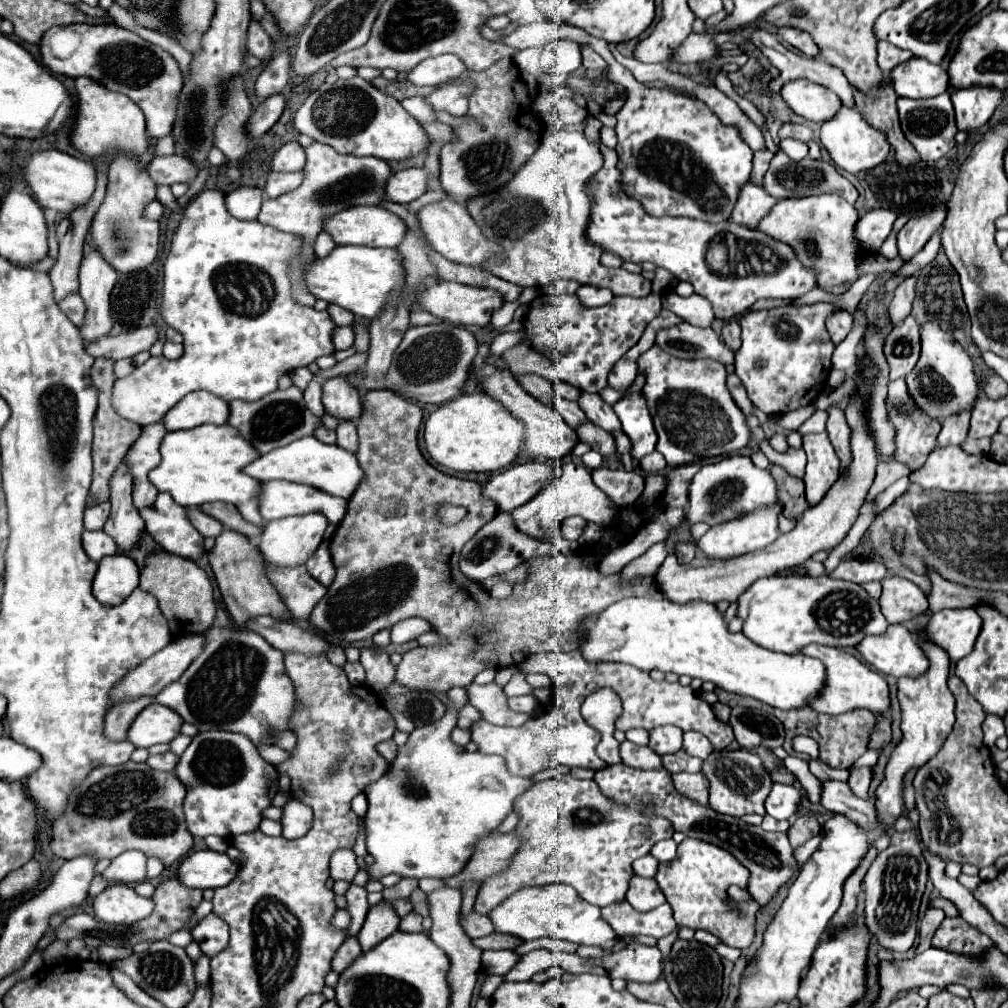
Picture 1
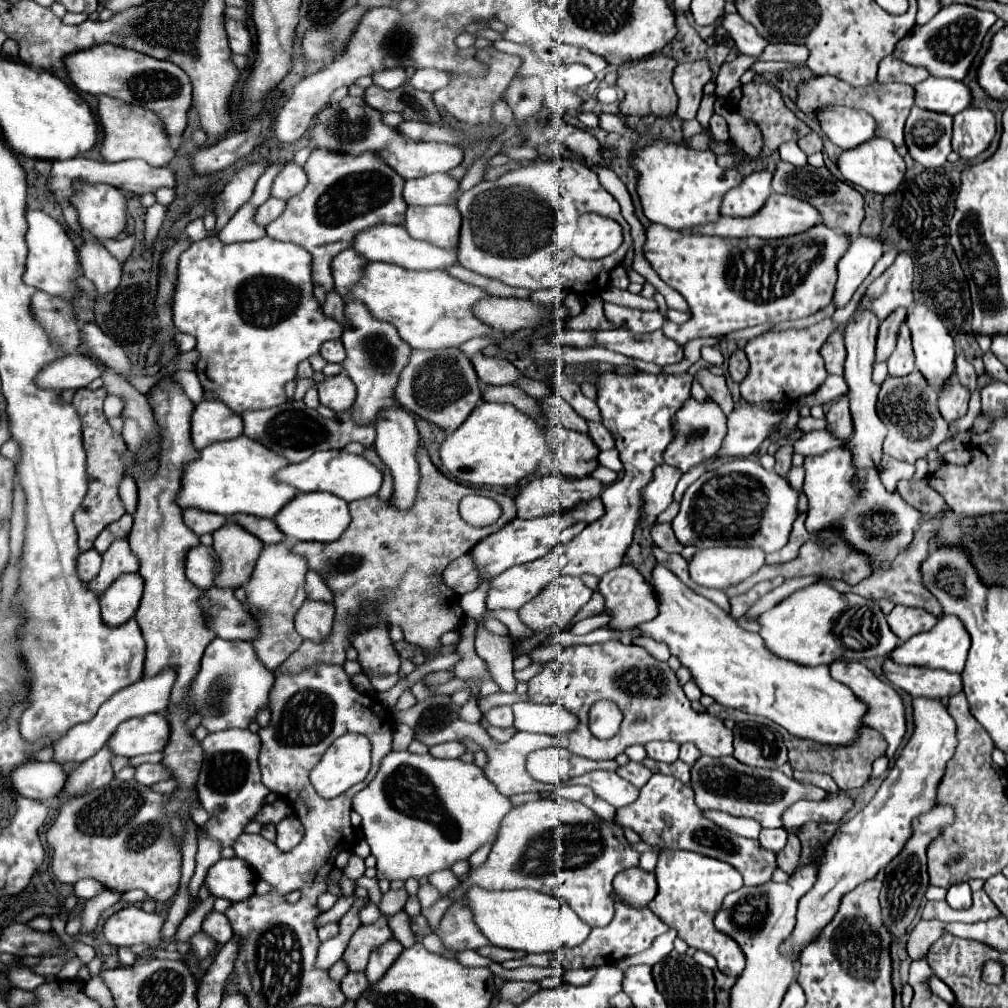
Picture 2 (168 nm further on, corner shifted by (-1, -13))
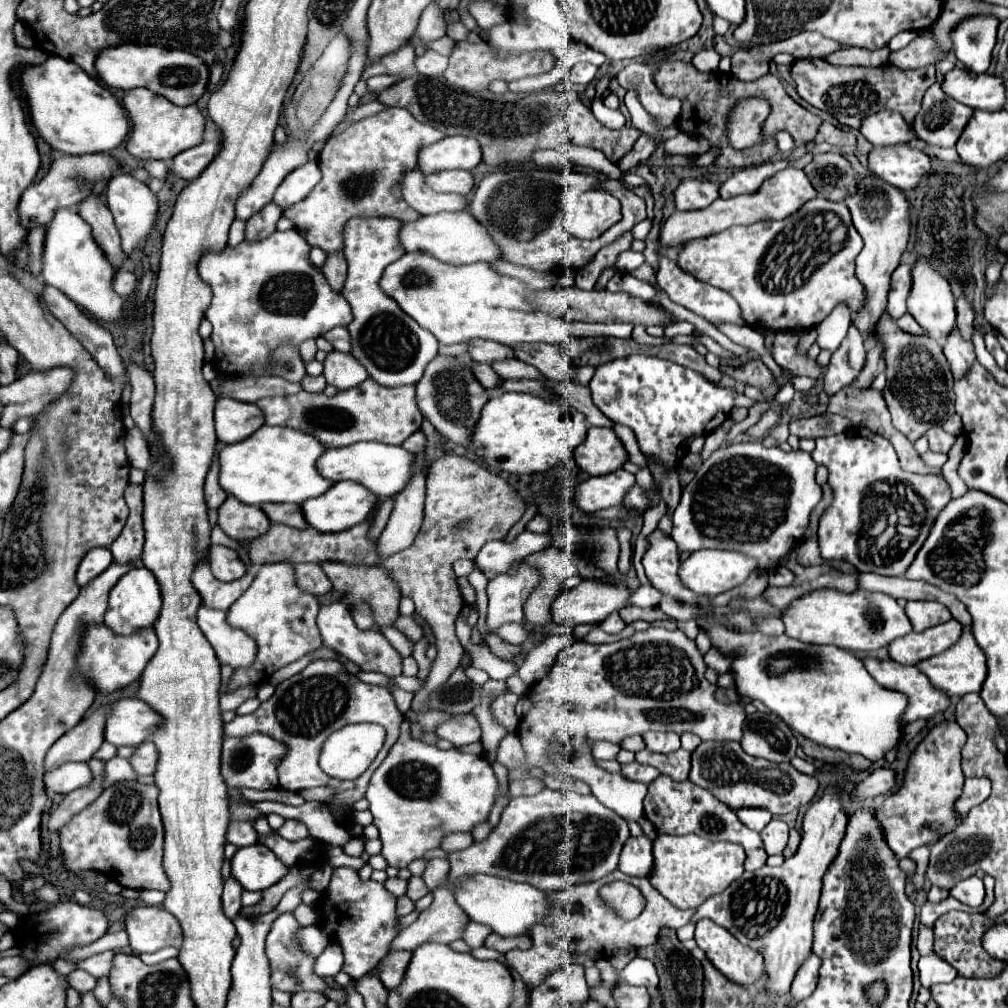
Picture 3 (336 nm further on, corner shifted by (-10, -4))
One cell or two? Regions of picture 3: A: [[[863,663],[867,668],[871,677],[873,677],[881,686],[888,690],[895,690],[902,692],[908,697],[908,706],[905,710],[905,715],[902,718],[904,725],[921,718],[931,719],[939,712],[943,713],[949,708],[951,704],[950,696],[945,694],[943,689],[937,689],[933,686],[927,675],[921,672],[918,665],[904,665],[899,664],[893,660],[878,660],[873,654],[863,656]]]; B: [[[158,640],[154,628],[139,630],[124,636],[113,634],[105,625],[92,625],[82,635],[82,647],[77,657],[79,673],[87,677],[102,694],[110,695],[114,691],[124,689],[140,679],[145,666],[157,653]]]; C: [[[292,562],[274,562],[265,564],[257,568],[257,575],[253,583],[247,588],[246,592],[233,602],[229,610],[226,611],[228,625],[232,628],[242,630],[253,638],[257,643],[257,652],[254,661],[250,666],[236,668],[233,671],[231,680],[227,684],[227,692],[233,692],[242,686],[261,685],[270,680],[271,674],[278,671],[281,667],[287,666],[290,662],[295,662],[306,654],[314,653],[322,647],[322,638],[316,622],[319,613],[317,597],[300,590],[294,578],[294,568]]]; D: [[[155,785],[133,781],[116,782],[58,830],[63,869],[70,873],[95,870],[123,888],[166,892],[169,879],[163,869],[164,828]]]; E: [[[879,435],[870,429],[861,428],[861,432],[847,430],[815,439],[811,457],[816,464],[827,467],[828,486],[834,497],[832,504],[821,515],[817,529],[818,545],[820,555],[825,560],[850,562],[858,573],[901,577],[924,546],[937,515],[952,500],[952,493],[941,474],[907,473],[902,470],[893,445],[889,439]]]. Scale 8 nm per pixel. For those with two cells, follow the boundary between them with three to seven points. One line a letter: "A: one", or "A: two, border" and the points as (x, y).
A: one
B: one
C: one
D: one
E: one

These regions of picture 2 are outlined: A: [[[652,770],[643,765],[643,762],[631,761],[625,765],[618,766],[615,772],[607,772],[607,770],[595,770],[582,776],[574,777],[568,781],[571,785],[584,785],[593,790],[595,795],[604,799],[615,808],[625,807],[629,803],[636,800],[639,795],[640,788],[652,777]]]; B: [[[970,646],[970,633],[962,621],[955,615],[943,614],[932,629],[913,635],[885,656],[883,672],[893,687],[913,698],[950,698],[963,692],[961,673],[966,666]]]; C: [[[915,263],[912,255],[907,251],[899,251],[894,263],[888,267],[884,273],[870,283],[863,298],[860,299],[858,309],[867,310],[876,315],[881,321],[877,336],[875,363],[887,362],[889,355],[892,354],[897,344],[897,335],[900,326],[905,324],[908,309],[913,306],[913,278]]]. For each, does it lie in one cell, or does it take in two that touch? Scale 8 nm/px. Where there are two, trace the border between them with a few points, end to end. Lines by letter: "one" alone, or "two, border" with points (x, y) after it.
A: two, border (615, 772), (627, 780), (639, 788)
B: two, border (888, 656), (900, 664), (929, 666), (960, 674)
C: two, border (907, 309), (904, 306), (896, 307), (881, 321)

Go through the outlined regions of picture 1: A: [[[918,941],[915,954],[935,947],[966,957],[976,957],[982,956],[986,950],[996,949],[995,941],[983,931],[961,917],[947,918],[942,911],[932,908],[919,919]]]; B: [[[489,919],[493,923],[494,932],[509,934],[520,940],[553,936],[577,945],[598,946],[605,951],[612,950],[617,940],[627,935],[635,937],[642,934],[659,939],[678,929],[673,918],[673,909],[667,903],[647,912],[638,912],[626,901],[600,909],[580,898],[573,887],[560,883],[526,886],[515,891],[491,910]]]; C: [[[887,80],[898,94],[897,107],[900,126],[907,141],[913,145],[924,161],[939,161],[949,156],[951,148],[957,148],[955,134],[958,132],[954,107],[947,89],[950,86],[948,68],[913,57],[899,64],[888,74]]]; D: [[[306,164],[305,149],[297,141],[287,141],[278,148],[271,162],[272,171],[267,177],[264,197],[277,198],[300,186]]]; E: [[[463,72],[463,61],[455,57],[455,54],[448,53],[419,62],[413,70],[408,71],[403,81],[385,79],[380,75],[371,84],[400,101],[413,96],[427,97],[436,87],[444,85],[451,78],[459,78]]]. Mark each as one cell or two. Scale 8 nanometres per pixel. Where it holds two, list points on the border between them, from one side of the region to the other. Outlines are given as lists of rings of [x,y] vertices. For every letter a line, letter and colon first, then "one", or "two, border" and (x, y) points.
A: two, border (945, 916), (932, 936), (932, 946)
B: two, border (600, 909), (600, 915), (617, 939)
C: two, border (946, 91), (930, 97), (898, 97)
D: two, border (272, 171), (287, 171), (301, 171)
E: two, border (406, 78), (408, 81), (419, 86), (436, 86)

